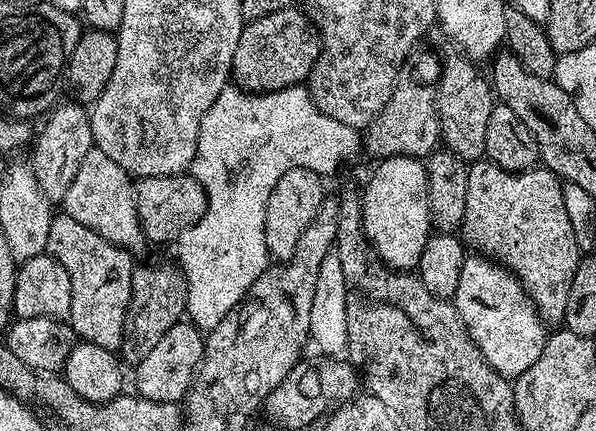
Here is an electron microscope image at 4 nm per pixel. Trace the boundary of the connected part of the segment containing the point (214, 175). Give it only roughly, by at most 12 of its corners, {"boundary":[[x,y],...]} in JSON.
{"boundary":[[229,86],[198,130],[206,214],[174,242],[205,334],[270,267],[266,206],[361,133],[307,87]]}

